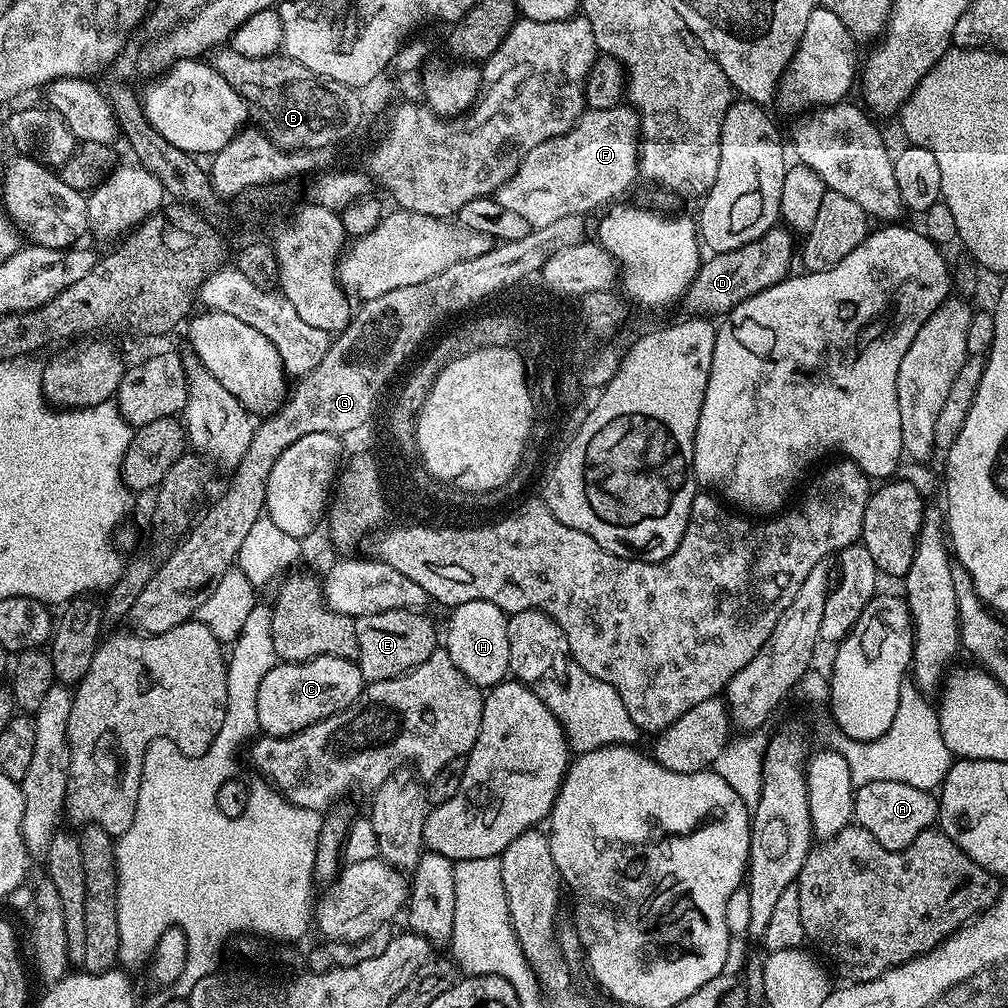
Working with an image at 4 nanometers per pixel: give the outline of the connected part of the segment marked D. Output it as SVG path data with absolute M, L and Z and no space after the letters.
M777 226L762 234L762 238L747 244L745 248L739 248L737 252L717 252L709 255L701 263L694 278L688 306L698 318L720 318L746 298L787 280L793 271L792 255L795 252L797 255L798 252L797 245L796 248L792 245L792 239L793 233L787 227Z

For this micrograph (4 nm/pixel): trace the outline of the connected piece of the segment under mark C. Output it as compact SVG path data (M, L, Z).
M316 656L301 664L277 662L258 688L259 731L265 736L293 736L314 722L346 710L366 687L356 660Z

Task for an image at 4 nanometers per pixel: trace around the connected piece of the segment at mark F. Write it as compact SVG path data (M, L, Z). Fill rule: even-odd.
M631 107L588 108L566 134L534 146L494 199L526 218L532 229L571 215L587 217L595 208L603 209L623 197L620 195L638 180L639 131L640 117Z

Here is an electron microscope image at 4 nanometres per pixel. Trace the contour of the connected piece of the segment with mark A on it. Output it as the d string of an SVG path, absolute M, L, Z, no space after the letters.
M870 782L856 788L852 801L854 820L857 825L870 834L886 850L902 850L918 838L918 834L929 831L938 820L938 800L929 789L910 786L906 782Z

